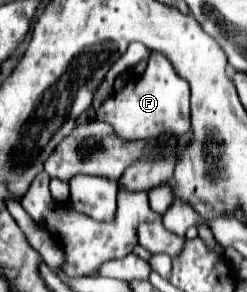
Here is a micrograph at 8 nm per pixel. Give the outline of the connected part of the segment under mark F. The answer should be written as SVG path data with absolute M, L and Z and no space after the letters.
M153 52L147 70L129 80L121 92L109 96L97 110L97 118L111 124L113 132L123 140L153 140L165 132L185 134L189 132L189 84L175 74L163 54Z

